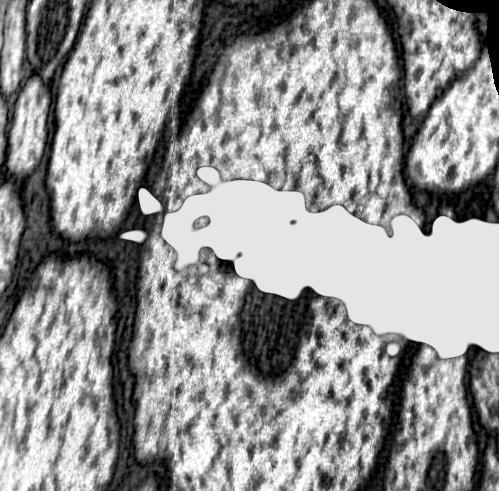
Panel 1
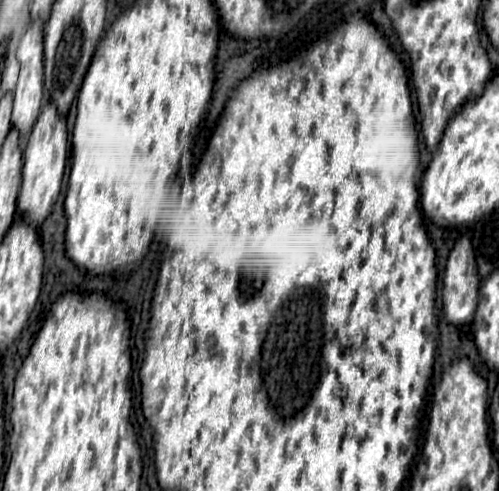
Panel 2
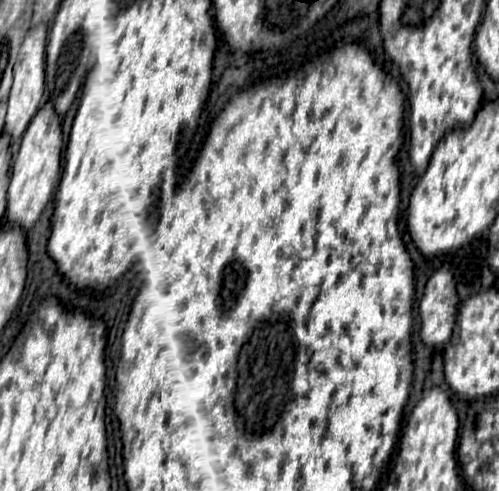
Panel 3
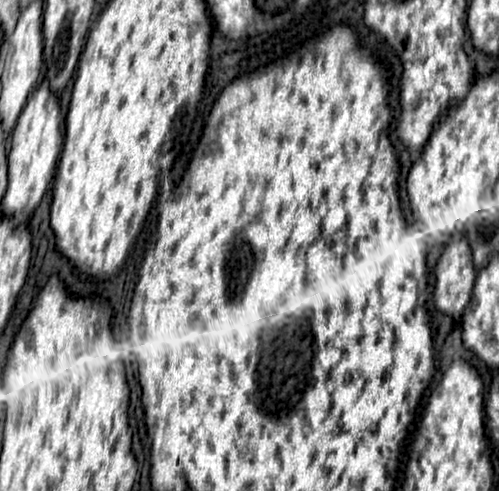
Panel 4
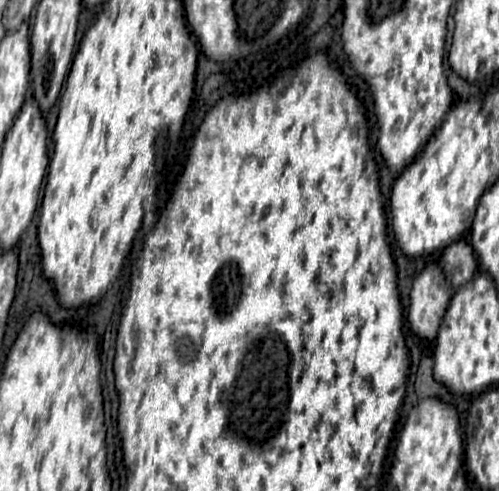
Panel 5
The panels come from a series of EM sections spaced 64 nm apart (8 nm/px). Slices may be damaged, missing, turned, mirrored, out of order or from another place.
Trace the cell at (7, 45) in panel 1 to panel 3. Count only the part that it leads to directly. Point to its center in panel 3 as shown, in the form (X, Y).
(23, 102)

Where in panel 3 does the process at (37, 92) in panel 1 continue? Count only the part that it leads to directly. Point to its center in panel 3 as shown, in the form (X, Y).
(37, 168)

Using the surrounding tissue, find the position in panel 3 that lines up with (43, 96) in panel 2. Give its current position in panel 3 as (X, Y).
(36, 95)

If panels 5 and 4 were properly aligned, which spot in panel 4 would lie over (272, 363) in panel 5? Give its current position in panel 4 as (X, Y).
(298, 344)

